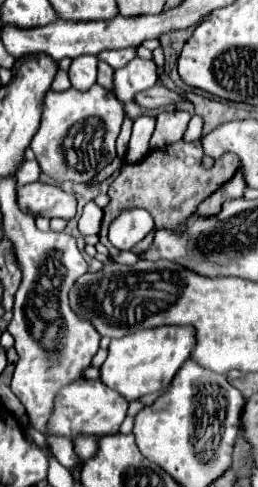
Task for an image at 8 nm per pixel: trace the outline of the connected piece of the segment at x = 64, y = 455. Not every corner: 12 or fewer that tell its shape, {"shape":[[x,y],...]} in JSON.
{"shape":[[48,437],[54,457],[68,471],[76,469],[80,457],[70,439]]}

